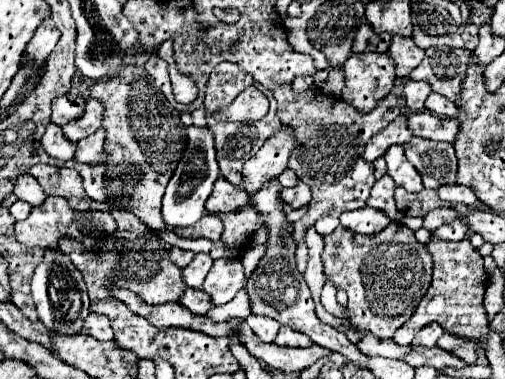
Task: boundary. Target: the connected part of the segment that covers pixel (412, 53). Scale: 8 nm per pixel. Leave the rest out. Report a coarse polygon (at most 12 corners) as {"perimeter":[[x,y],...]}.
{"perimeter":[[391,38],[387,52],[395,60],[397,76],[423,60],[425,52],[413,38]]}

